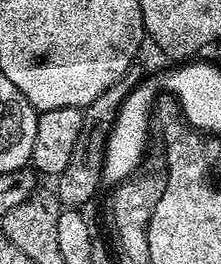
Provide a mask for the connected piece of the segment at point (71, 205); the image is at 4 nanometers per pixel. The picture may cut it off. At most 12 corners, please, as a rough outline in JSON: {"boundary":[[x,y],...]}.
{"boundary":[[133,65],[83,108],[82,130],[54,190],[68,209],[102,187],[107,142],[142,79]]}

